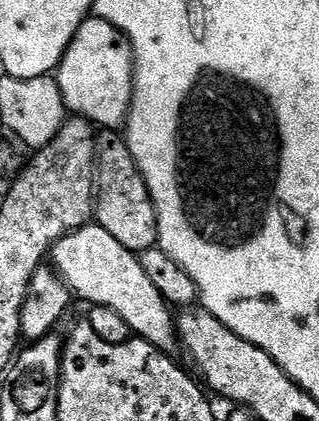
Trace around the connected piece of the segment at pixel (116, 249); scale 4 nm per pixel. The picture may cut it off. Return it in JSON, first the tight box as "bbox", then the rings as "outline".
{"bbox":[51,222,178,354],"outline":[[[90,222],[67,234],[53,245],[51,264],[76,299],[78,296],[86,300],[86,305],[107,306],[115,310],[115,314],[127,322],[134,337],[146,340],[161,352],[173,354],[178,351],[177,327],[169,314],[170,305],[145,276],[138,253],[127,250],[127,246],[119,246],[107,230]]]}

